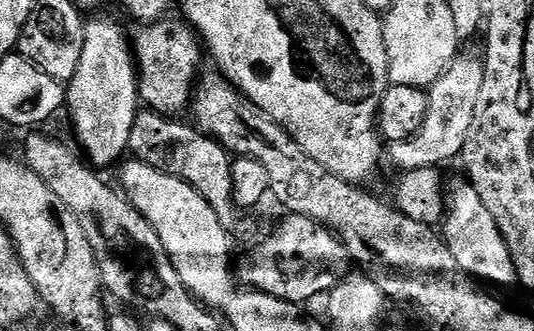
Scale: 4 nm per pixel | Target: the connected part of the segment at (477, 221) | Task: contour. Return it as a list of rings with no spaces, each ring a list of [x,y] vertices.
[[[470,183],[458,186],[453,197],[451,194],[450,208],[442,222],[442,236],[448,243],[448,250],[454,255],[456,266],[465,273],[472,274],[489,286],[517,284],[518,268],[513,249],[491,208],[482,203],[478,191]]]

